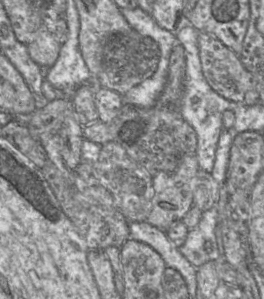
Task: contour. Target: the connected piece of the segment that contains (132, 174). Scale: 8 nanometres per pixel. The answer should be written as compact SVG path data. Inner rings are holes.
M108 142L101 145L98 159L93 163L93 176L111 193L115 209L120 211L129 223L147 220L154 195L153 176L130 159L119 143Z

